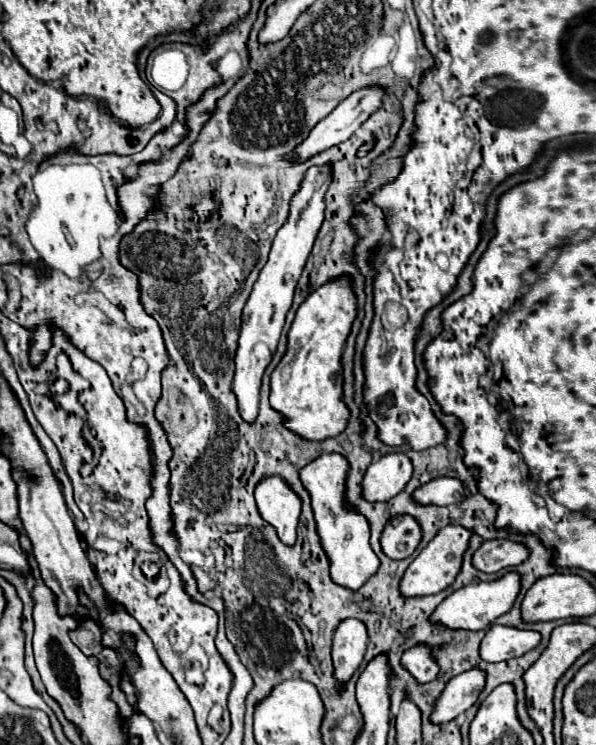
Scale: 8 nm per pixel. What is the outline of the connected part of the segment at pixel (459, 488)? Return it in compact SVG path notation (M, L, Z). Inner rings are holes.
M439 478L419 486L411 500L419 506L451 506L463 502L463 484L455 478Z

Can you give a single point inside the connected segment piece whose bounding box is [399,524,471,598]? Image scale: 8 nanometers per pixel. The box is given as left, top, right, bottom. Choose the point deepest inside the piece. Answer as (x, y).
(438, 563)

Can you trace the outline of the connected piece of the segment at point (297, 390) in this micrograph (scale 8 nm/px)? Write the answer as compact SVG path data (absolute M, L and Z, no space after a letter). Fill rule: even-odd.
M347 278L335 280L313 292L297 310L287 334L287 352L271 374L269 404L283 418L283 428L307 442L321 442L345 430L349 410L337 390L341 352L357 314L357 300Z

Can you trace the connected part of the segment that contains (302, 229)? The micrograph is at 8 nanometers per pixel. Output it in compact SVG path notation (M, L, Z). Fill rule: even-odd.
M329 164L313 166L307 170L307 174L301 182L301 190L291 200L289 220L277 232L271 252L269 252L269 260L263 266L263 270L253 286L253 292L243 308L243 318L241 318L243 324L241 324L237 350L235 350L235 374L233 374L231 390L237 398L239 416L247 424L253 424L257 418L261 376L263 376L267 364L271 362L271 356L275 352L275 346L279 342L279 336L281 336L281 330L285 324L285 314L293 302L293 292L295 292L297 280L305 268L307 256L311 254L317 230L321 228L323 214L325 214L325 198L323 196L325 196L329 182L331 182L331 166Z

